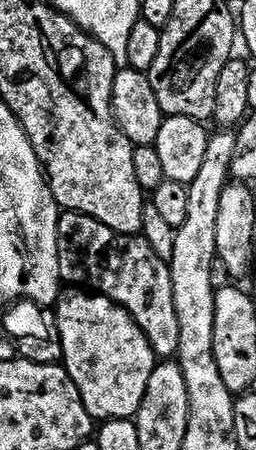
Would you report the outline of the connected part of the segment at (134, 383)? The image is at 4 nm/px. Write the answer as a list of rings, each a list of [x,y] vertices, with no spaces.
[[[68,287],[54,306],[64,370],[74,379],[78,395],[93,419],[135,418],[146,391],[146,379],[158,360],[146,335],[118,303],[83,287]]]

